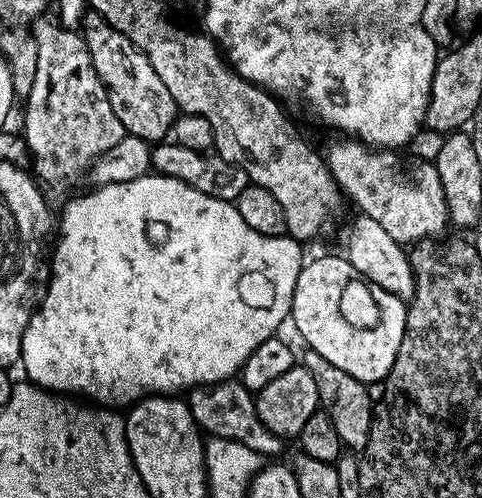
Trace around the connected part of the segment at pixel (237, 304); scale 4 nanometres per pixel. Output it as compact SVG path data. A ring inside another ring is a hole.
M149 175L142 179L130 179L130 183L110 183L109 185L97 185L89 188L89 193L84 193L81 197L76 197L73 201L68 201L64 205L64 210L58 213L58 232L54 237L54 248L50 253L50 280L48 289L44 293L44 298L31 319L26 323L26 331L22 335L22 347L20 348L19 364L24 365L23 376L31 381L33 385L49 390L57 395L76 395L72 393L81 393L84 397L89 397L89 402L95 403L100 407L120 407L116 405L124 405L131 407L136 402L142 400L146 395L180 395L185 391L191 390L193 387L207 387L210 385L219 385L222 381L235 378L239 374L240 369L246 363L246 359L250 359L250 355L254 355L255 349L261 343L266 343L266 339L277 336L281 332L280 324L289 320L292 312L292 300L294 299L294 291L298 283L298 275L302 271L302 267L306 264L306 256L302 250L301 242L295 241L293 237L287 235L283 237L271 237L270 235L258 235L258 231L254 231L254 227L250 227L242 219L242 215L238 215L235 204L222 199L214 199L210 194L198 191L194 187L190 187L186 183L182 183L173 177L161 177L159 175Z

